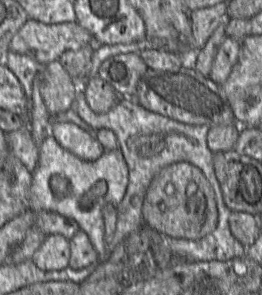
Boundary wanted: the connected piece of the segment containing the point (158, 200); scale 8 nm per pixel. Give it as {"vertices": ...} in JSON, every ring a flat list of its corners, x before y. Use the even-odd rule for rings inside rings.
{"vertices":[[176,162,162,168,152,179,142,206,144,225,173,238,197,240,212,233,218,222,214,191,196,166]]}

